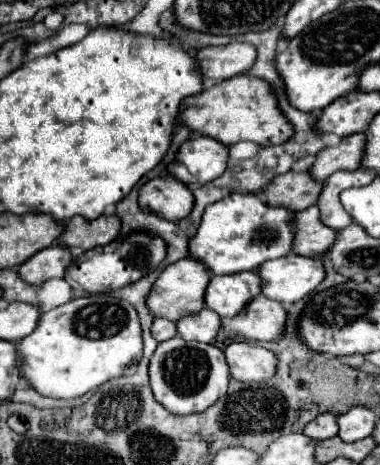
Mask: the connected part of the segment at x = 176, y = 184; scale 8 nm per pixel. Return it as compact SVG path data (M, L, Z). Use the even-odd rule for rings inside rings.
M161 176L141 186L139 204L143 212L153 212L155 216L177 222L189 216L193 208L193 194L177 178Z

